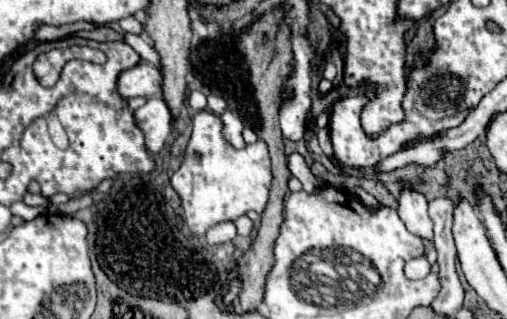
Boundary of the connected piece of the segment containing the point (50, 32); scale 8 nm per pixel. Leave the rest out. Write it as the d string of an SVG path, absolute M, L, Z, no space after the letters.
M84 21L61 27L43 25L35 32L34 40L40 42L57 40L81 30L94 30L98 27L97 24Z

